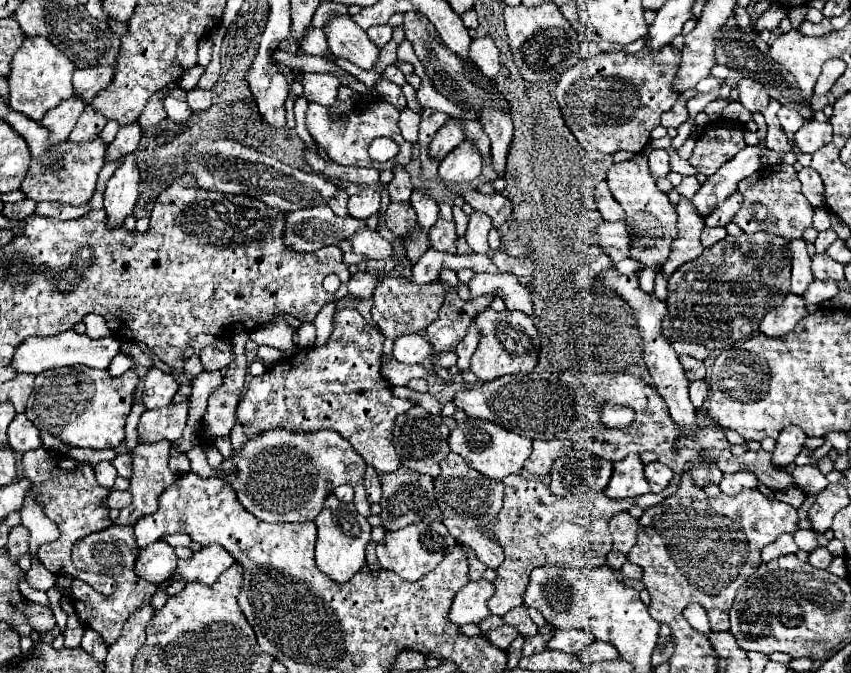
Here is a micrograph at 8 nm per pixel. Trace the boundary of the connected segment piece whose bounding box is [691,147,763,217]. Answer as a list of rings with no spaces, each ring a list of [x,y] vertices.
[[[745,147],[731,161],[719,167],[717,173],[709,175],[701,189],[693,195],[691,203],[701,217],[707,217],[719,203],[723,203],[729,195],[737,191],[737,185],[747,175],[753,175],[763,165],[759,161],[759,147]]]

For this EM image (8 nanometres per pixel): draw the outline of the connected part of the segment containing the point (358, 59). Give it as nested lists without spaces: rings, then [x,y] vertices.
[[[337,15],[325,25],[329,49],[333,55],[343,57],[361,69],[375,69],[379,61],[379,47],[375,47],[363,29],[349,19],[349,15]]]

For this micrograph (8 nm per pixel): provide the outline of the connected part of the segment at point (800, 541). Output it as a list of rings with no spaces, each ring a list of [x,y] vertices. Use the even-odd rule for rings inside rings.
[[[799,529],[793,533],[793,539],[800,549],[808,553],[819,546],[816,535],[812,530]]]

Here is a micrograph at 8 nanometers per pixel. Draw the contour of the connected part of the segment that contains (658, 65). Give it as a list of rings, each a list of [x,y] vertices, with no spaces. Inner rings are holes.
[[[671,47],[655,51],[655,55],[649,51],[631,55],[621,49],[599,53],[593,59],[579,61],[579,65],[573,65],[561,75],[559,87],[555,87],[555,103],[565,125],[585,149],[597,149],[605,155],[621,149],[641,153],[651,139],[651,131],[659,125],[661,113],[669,111],[679,97],[671,95],[671,79],[675,77],[677,67],[679,53],[675,53]],[[625,75],[629,77],[629,83],[623,79]],[[583,83],[589,85],[585,87]]]

